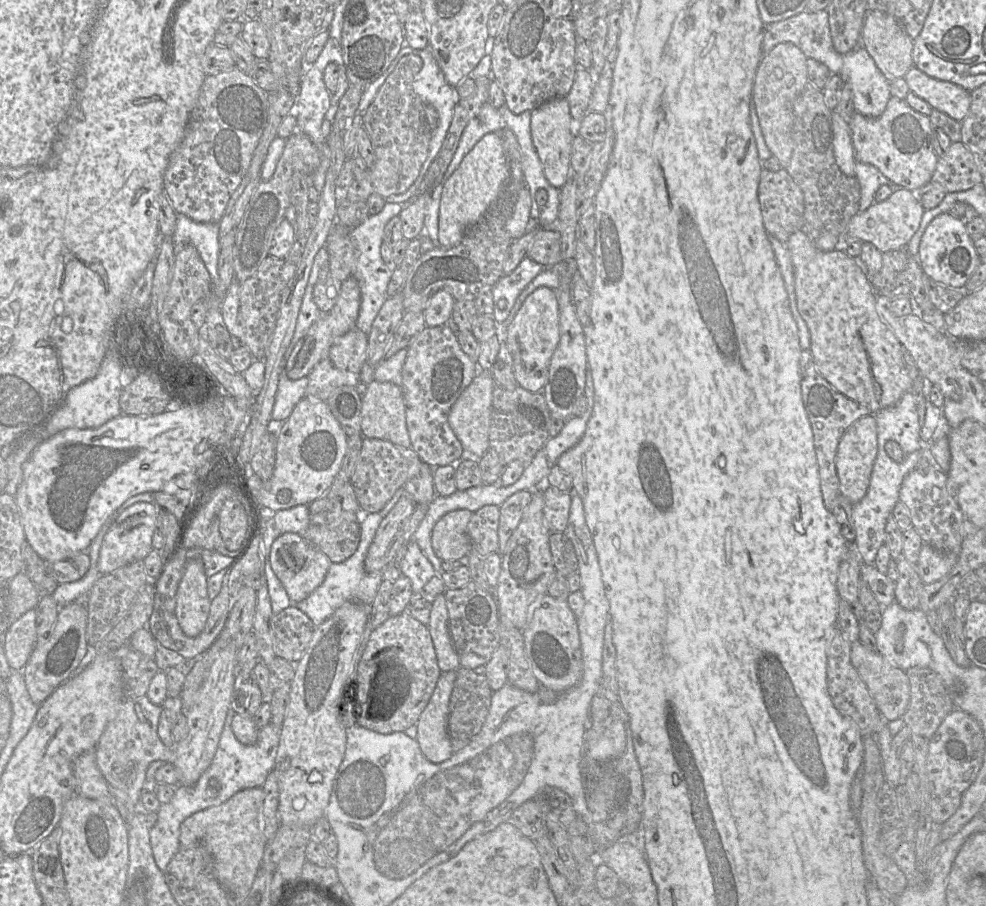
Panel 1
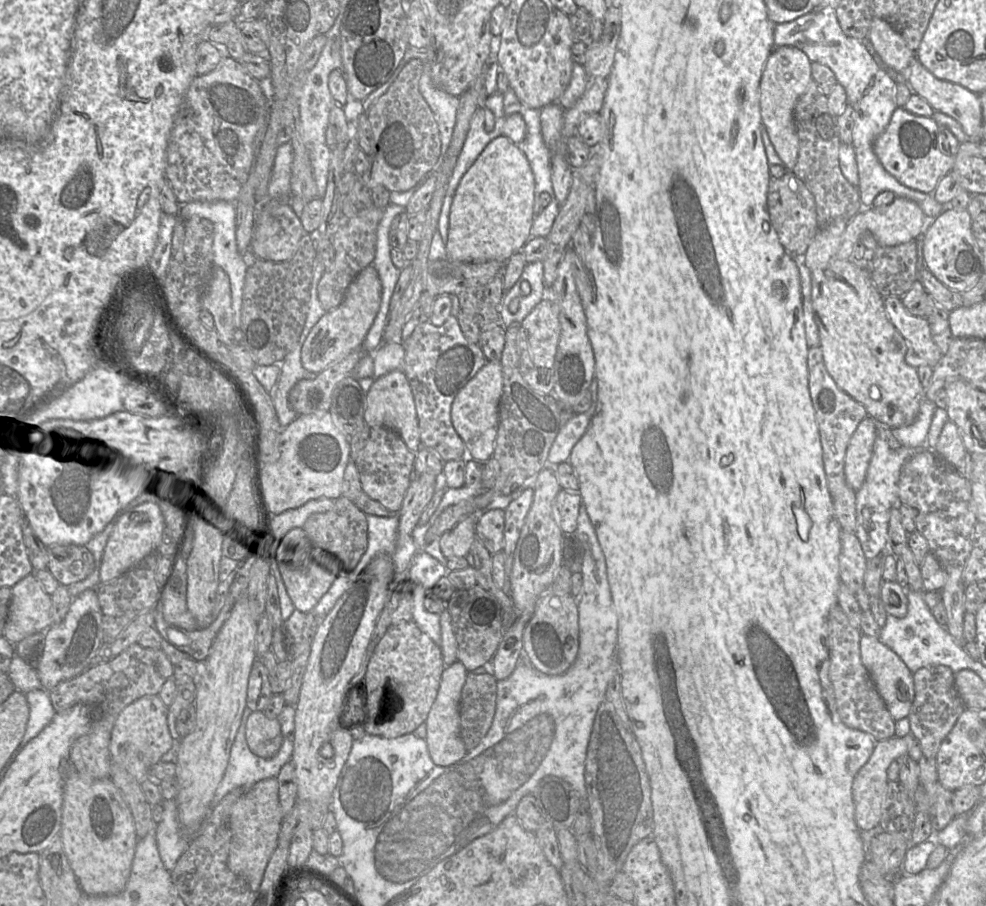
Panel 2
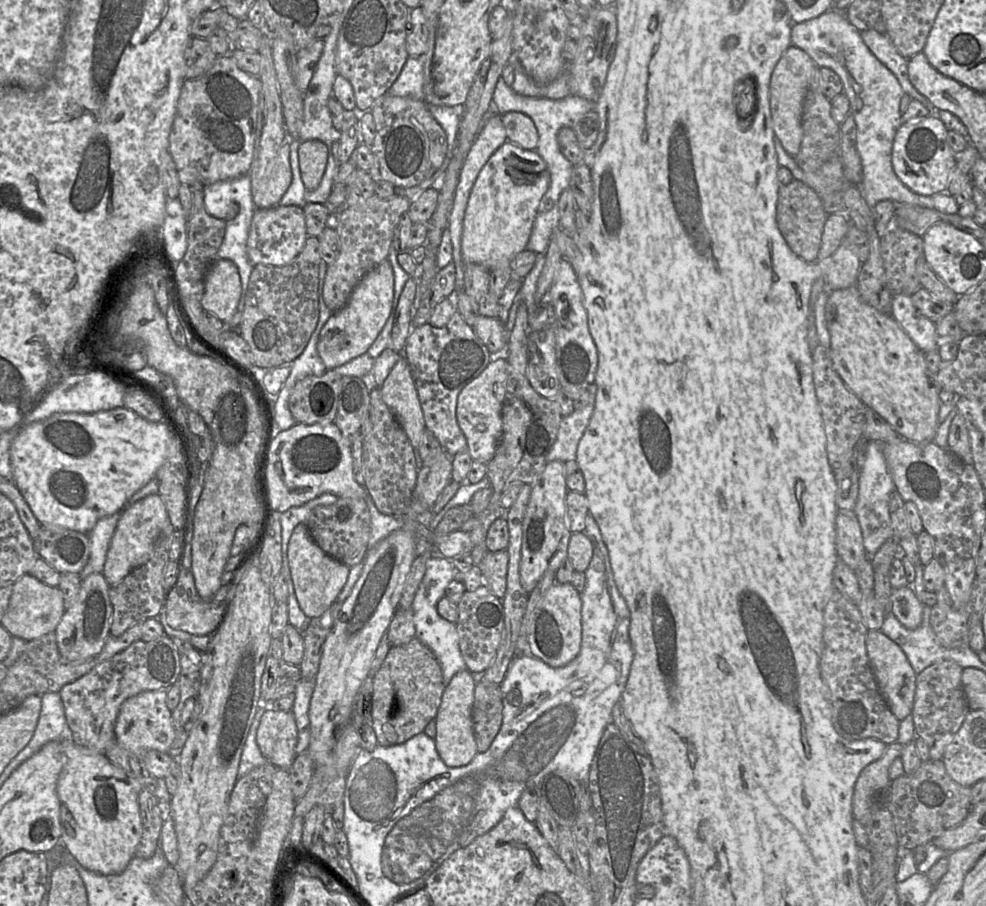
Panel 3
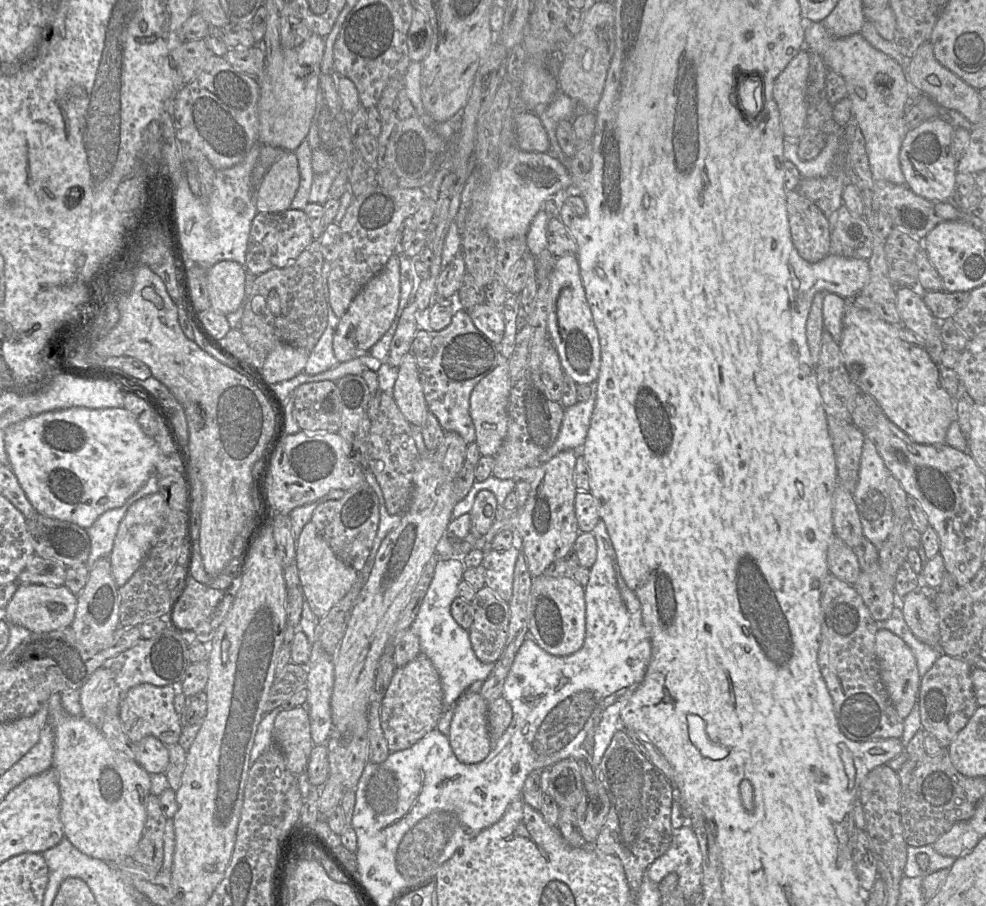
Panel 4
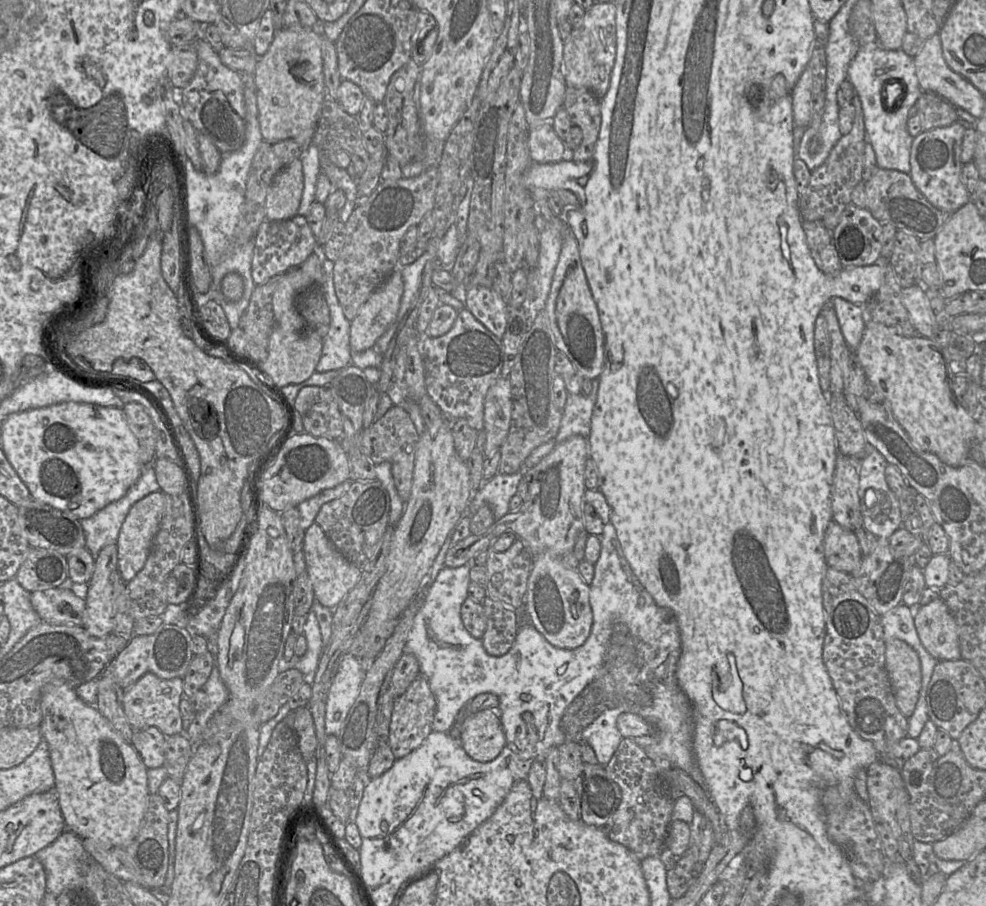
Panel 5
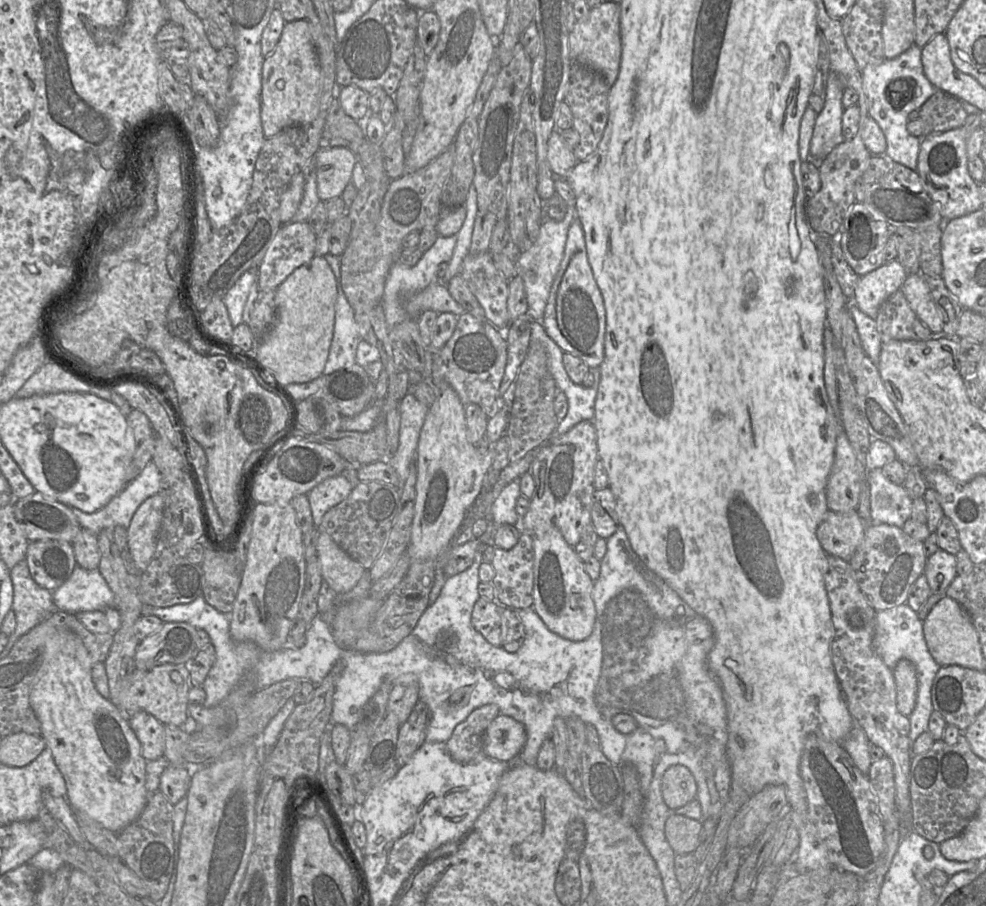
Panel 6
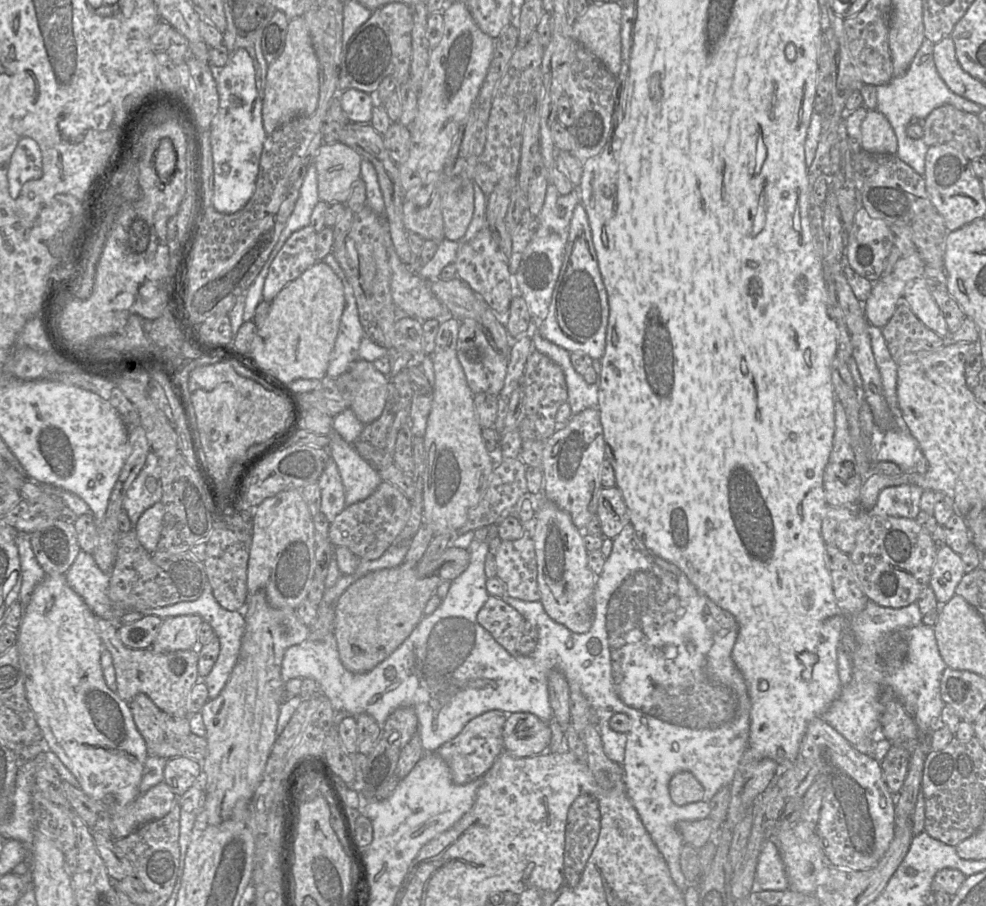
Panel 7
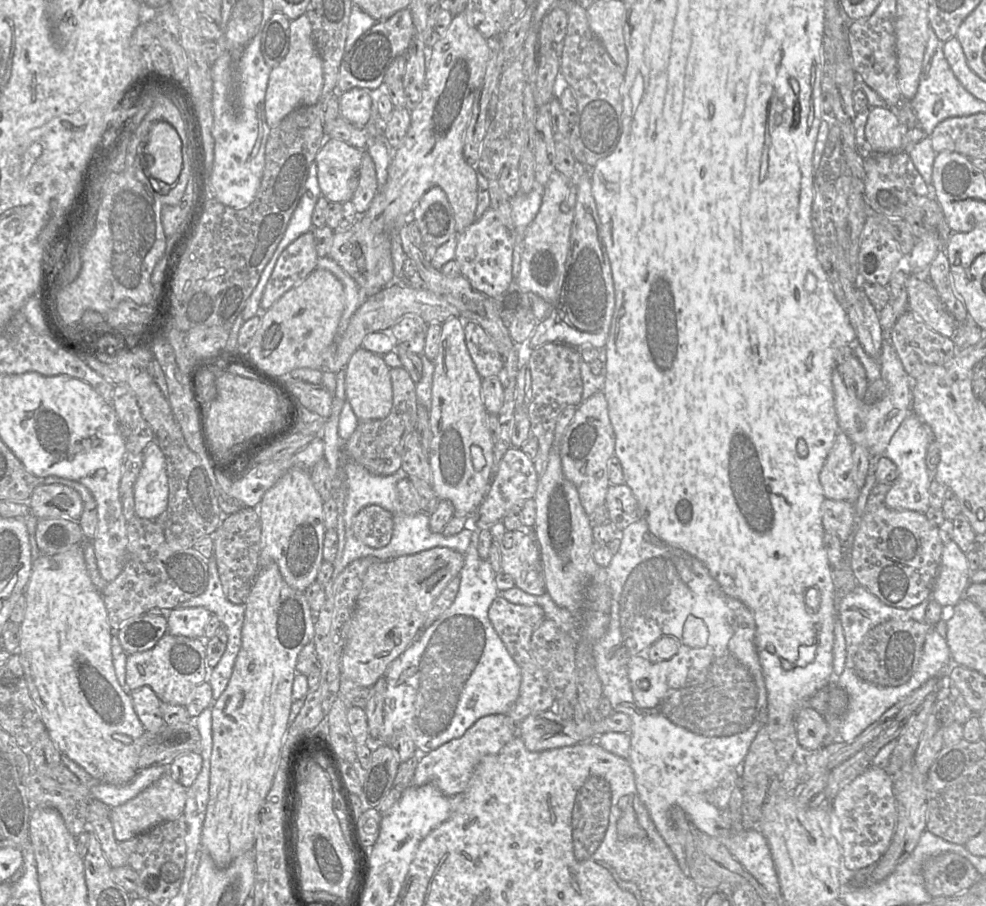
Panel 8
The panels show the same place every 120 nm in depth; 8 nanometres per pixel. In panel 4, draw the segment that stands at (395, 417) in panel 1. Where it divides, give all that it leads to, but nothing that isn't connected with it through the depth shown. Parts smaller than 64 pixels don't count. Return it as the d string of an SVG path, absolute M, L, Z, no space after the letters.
M410 351L404 355L398 367L392 397L408 422L412 426L421 428L429 410L419 377L417 361Z

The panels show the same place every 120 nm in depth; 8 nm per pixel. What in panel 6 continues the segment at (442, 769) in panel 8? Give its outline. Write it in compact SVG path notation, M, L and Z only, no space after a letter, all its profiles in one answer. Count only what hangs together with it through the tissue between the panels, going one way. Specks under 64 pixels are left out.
M486 704L473 710L459 723L446 742L446 750L460 764L469 764L483 755L483 737L490 723L500 714L498 706Z

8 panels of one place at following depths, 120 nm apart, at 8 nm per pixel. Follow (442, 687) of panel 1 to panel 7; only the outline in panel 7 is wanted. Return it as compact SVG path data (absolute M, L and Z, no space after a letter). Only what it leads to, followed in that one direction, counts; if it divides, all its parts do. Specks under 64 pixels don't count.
M528 712L508 714L503 727L503 747L517 758L547 751L551 740L549 725Z

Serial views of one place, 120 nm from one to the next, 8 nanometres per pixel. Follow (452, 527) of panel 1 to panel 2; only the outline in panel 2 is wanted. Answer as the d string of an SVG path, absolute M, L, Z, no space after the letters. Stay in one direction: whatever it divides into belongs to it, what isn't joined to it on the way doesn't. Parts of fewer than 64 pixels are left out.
M467 516L439 539L442 554L447 559L465 557L475 538L475 518Z

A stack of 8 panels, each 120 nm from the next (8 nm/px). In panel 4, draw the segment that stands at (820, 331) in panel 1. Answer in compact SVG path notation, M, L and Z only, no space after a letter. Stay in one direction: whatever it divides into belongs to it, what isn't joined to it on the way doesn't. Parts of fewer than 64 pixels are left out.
M848 302L839 342L845 365L859 364L862 372L858 376L858 388L871 395L886 417L918 444L944 444L950 424L957 420L953 409L953 398L942 387L937 367L931 361L924 342L902 325L893 325L873 313Z

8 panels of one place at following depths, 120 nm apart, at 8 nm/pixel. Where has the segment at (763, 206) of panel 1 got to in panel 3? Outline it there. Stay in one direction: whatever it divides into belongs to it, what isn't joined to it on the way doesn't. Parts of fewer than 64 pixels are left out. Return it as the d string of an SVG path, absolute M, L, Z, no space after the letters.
M794 179L787 185L778 186L776 194L777 228L790 250L802 260L813 262L817 259L827 217L822 198L802 181Z

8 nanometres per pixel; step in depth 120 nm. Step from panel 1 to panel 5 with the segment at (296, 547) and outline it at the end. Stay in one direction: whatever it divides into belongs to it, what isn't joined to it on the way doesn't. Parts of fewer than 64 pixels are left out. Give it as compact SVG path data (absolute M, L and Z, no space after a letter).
M315 522L305 531L303 553L315 599L323 606L335 609L357 584L362 571L335 548L321 527Z

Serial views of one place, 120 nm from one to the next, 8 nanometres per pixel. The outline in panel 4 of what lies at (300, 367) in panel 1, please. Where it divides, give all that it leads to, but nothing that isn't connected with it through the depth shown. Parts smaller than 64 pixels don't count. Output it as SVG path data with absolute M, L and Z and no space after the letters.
M394 254L390 257L384 268L357 294L346 313L340 317L333 336L333 351L339 362L347 362L369 353L372 346L375 345L391 327L399 307L400 285L399 255Z

